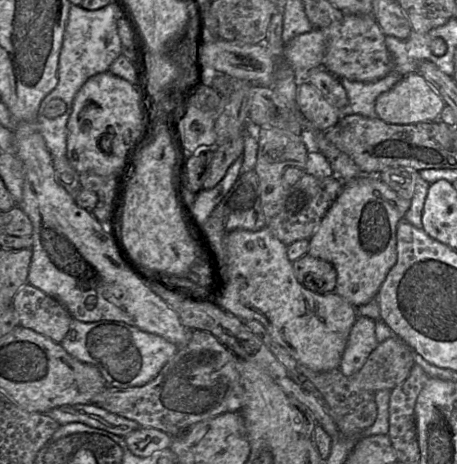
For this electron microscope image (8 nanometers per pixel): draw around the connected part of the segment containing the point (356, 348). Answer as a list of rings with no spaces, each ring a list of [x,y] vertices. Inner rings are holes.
[[[358,317],[351,328],[342,355],[339,370],[345,375],[357,373],[379,342],[376,338],[376,323],[367,317]]]

